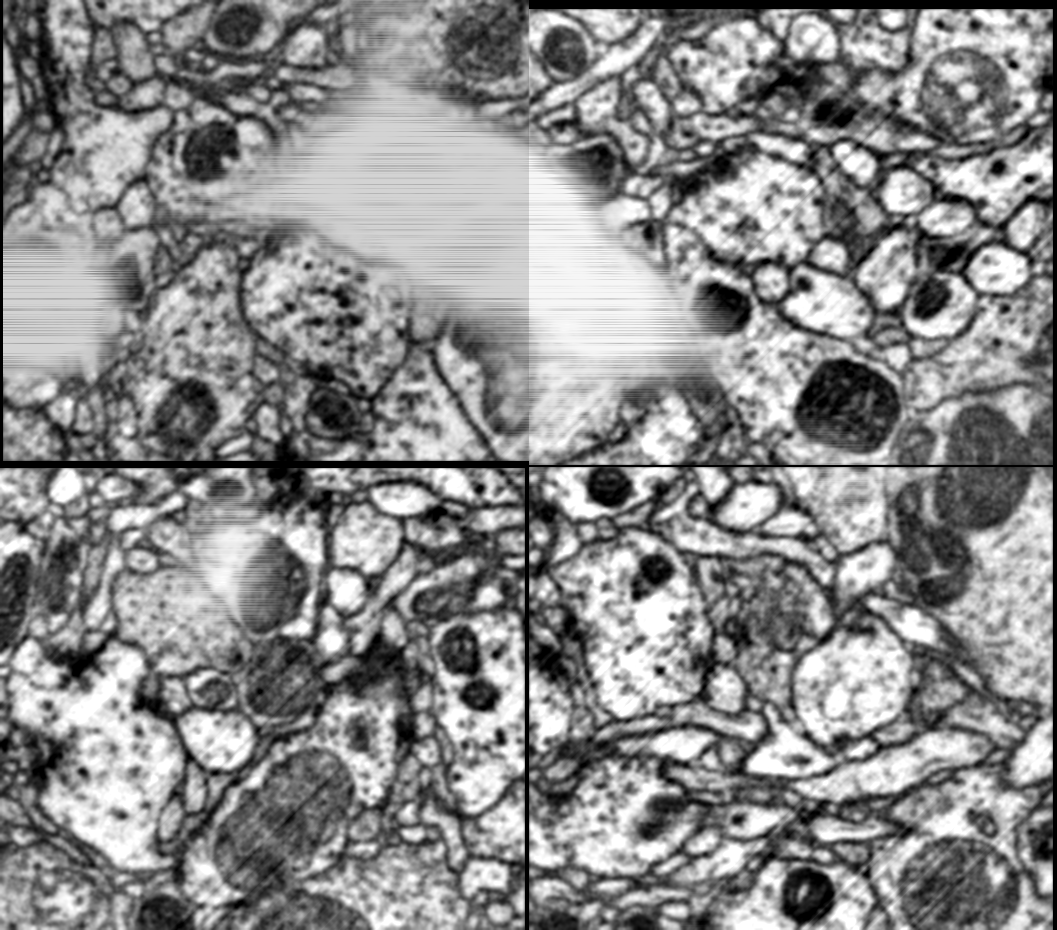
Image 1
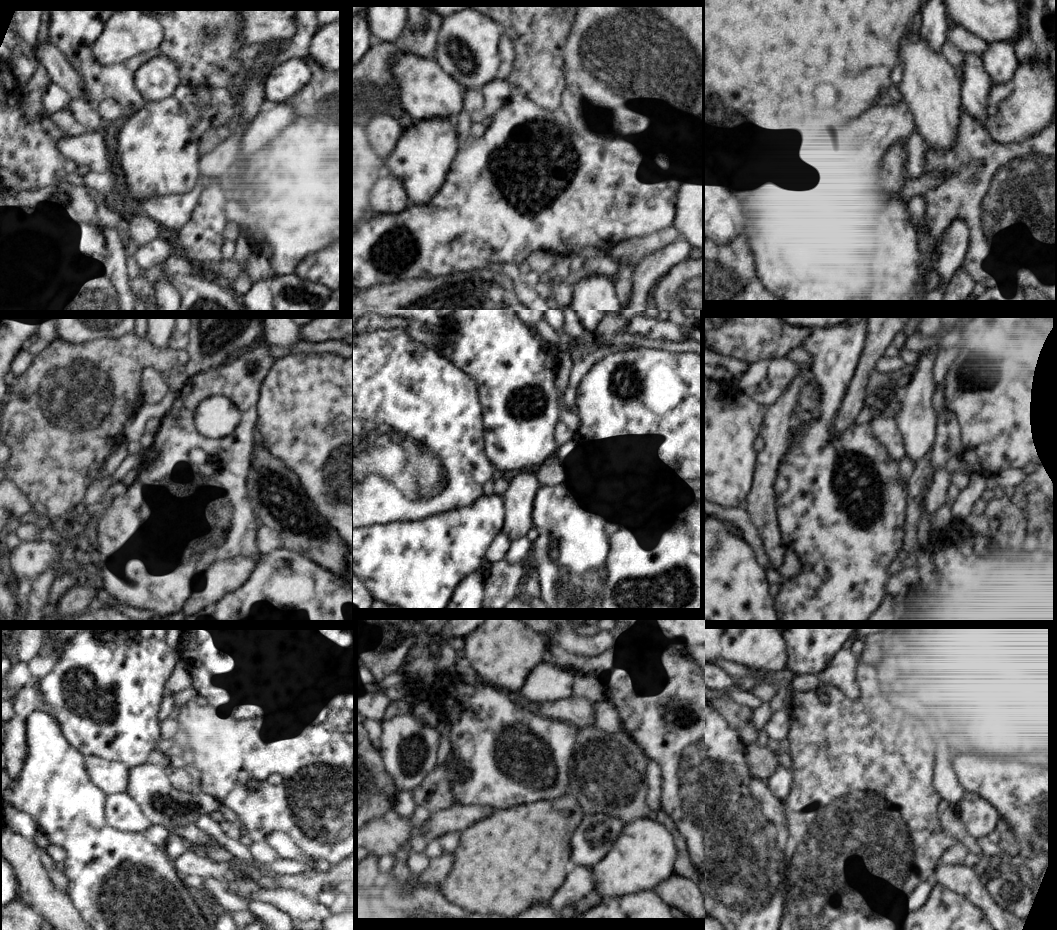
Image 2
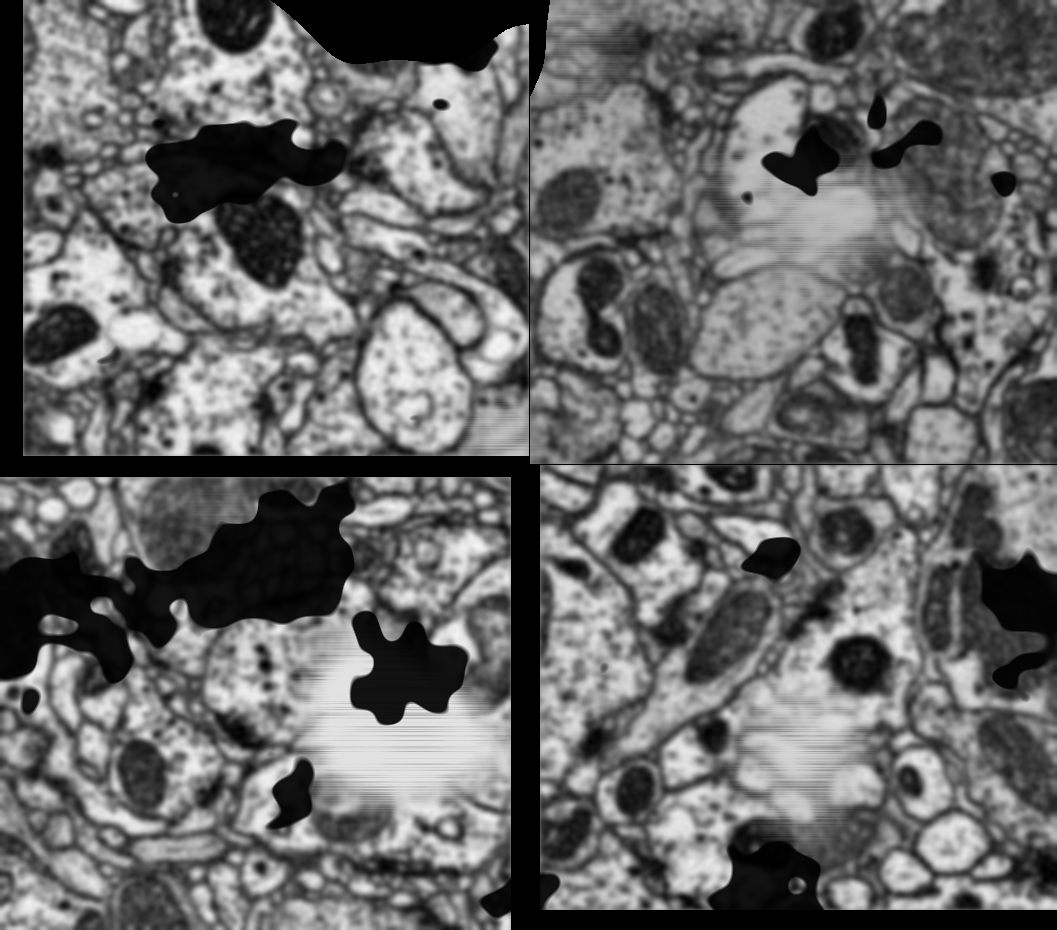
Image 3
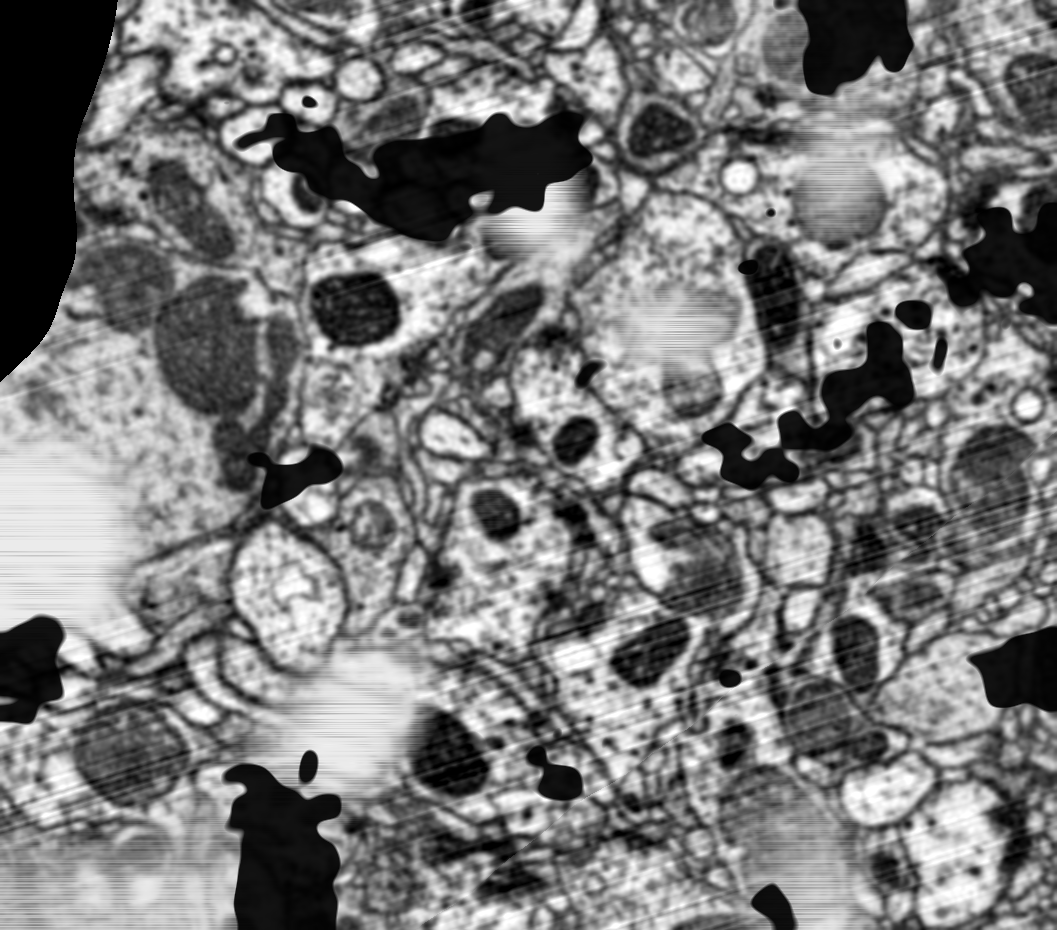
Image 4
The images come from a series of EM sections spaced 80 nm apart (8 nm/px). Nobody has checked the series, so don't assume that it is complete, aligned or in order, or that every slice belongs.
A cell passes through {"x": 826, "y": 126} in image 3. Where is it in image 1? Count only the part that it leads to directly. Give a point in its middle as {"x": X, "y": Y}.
{"x": 195, "y": 794}

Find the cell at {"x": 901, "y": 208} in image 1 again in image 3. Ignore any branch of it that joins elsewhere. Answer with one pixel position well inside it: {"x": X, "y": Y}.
{"x": 854, "y": 896}

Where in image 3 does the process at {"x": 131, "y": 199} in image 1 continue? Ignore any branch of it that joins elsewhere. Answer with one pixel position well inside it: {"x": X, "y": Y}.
{"x": 94, "y": 743}

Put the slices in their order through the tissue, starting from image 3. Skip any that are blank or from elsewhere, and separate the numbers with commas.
3, 4, 2, 1

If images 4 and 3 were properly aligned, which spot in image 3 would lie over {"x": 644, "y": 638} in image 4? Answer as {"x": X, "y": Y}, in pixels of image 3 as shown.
{"x": 62, "y": 348}

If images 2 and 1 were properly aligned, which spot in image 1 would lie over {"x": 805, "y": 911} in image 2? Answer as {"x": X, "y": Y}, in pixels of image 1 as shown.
{"x": 243, "y": 919}

